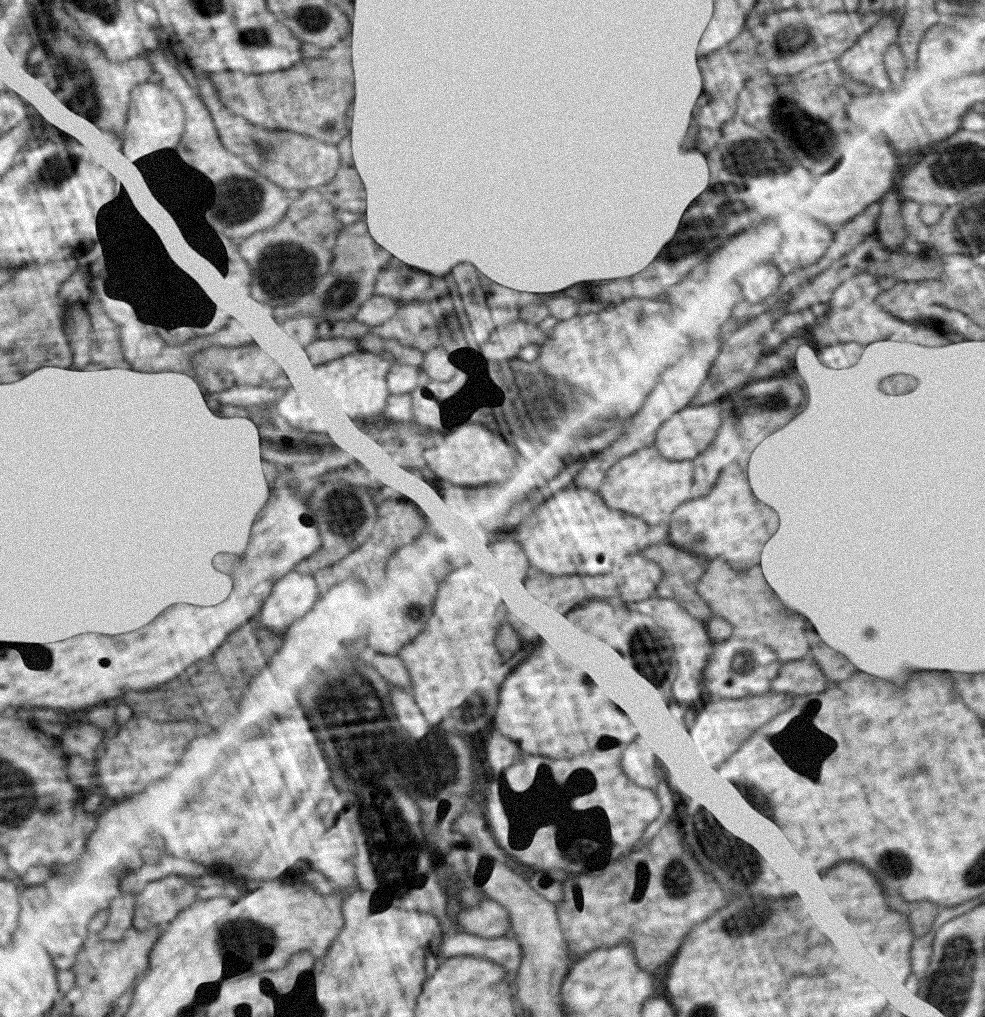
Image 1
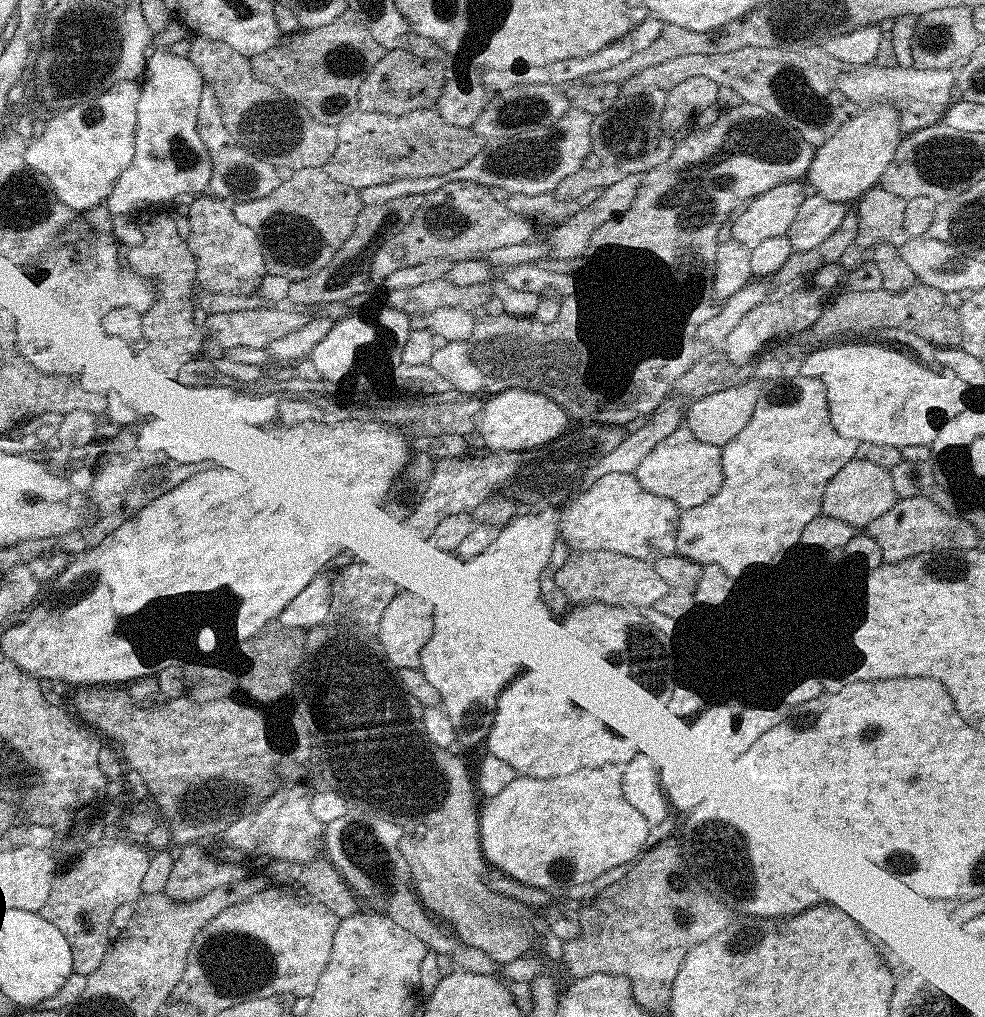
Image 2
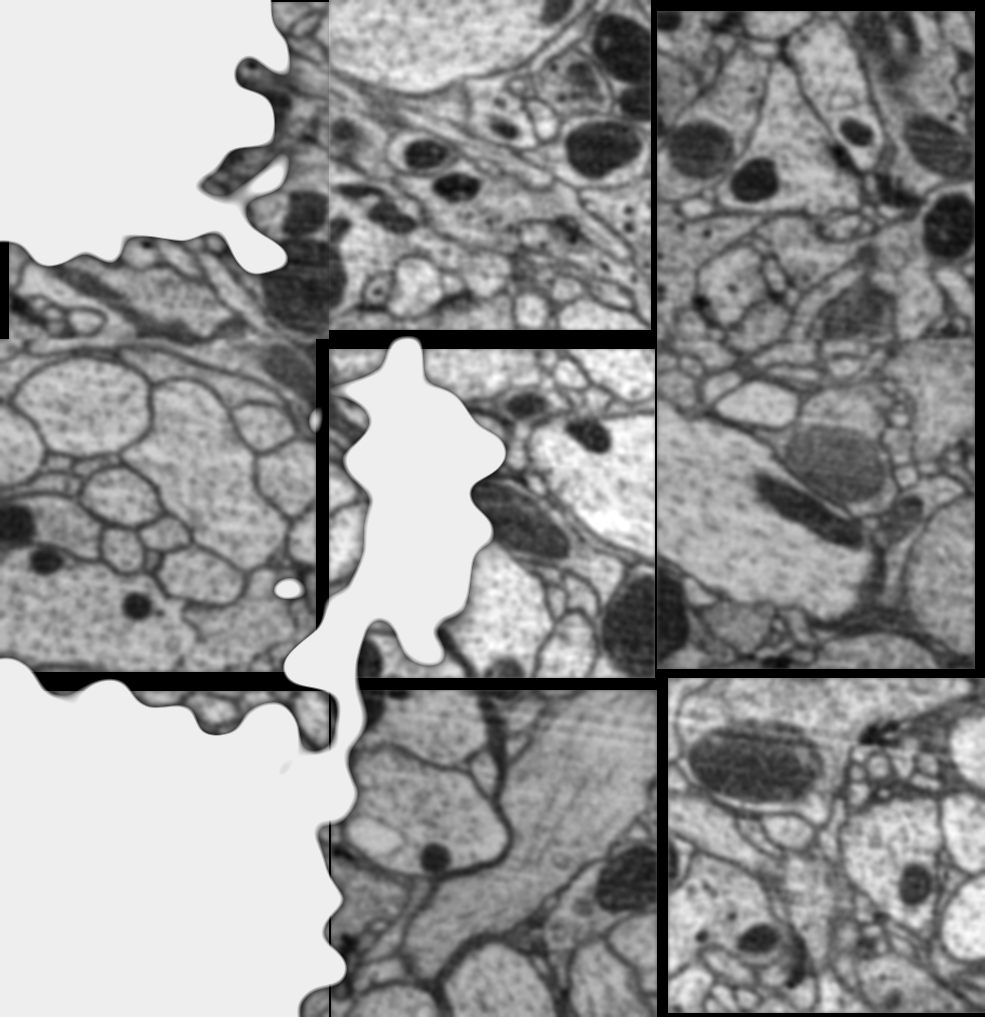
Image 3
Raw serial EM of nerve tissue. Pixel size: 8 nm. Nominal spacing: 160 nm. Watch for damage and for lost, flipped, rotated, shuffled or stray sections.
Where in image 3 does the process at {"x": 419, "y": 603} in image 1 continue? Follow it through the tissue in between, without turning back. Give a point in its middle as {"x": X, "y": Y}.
{"x": 565, "y": 659}

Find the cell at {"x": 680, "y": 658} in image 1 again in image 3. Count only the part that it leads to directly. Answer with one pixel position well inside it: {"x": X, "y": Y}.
{"x": 308, "y": 709}

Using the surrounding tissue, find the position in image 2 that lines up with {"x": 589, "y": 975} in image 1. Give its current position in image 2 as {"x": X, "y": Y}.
{"x": 583, "y": 995}

